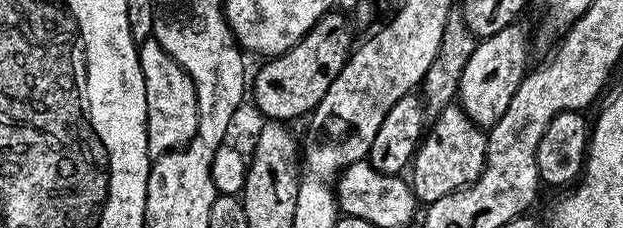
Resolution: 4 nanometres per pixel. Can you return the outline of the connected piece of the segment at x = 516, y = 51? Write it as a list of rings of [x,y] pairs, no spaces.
[[[520,25],[507,27],[502,29],[502,33],[494,33],[494,37],[479,40],[470,61],[466,61],[466,69],[462,69],[459,107],[473,123],[477,123],[482,129],[491,129],[500,120],[502,113],[506,113],[510,97],[518,93],[518,85],[529,67],[528,35]]]

